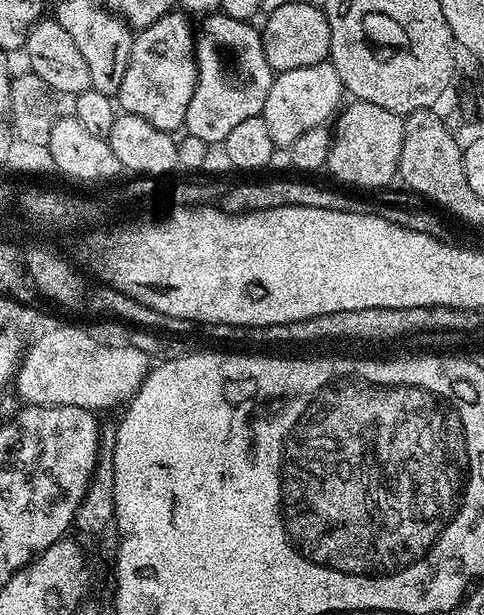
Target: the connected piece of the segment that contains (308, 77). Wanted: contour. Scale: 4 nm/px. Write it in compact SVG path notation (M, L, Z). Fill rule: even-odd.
M331 60L314 63L314 67L294 67L294 71L276 73L270 83L270 95L266 95L262 116L277 150L287 150L299 137L306 135L306 131L327 126L327 121L337 116L345 100L343 97L346 97L346 90Z

